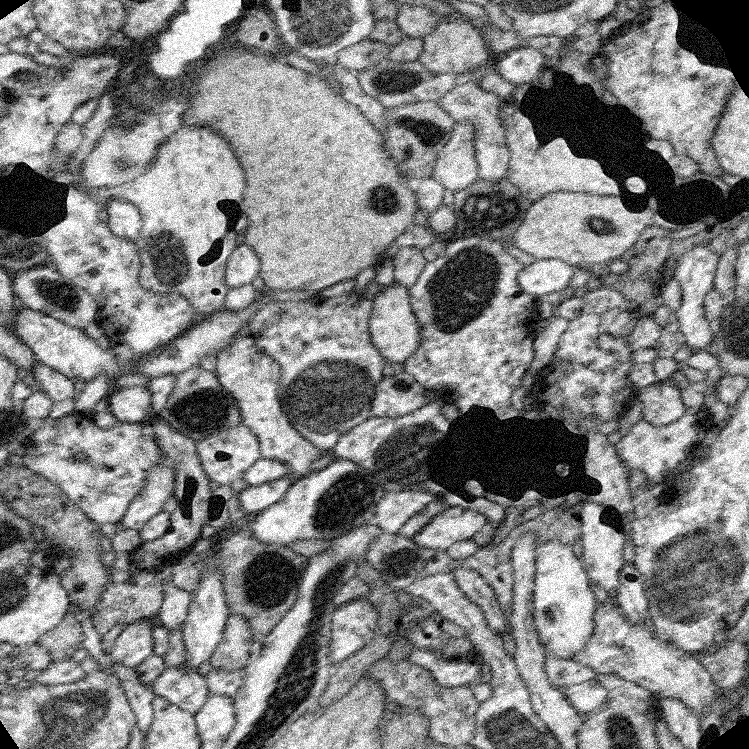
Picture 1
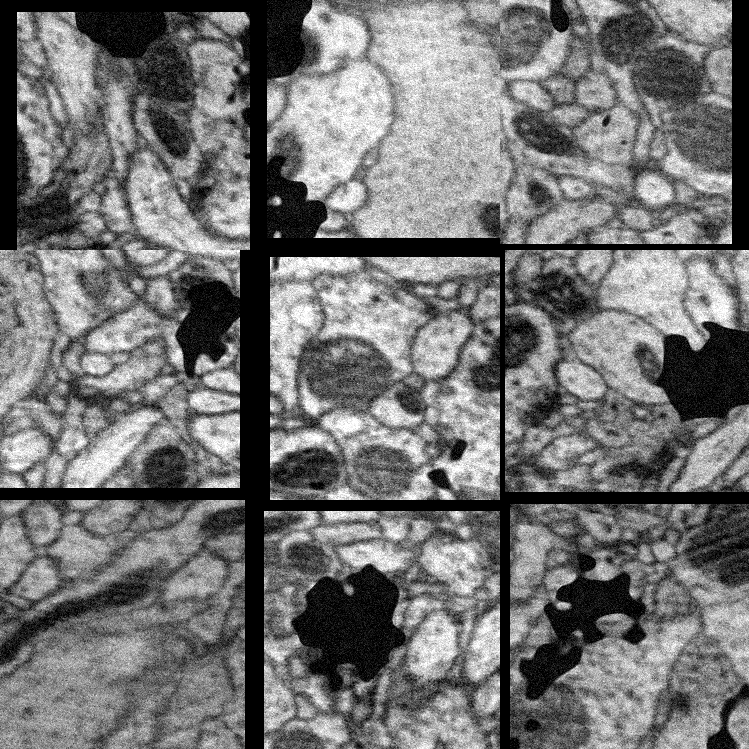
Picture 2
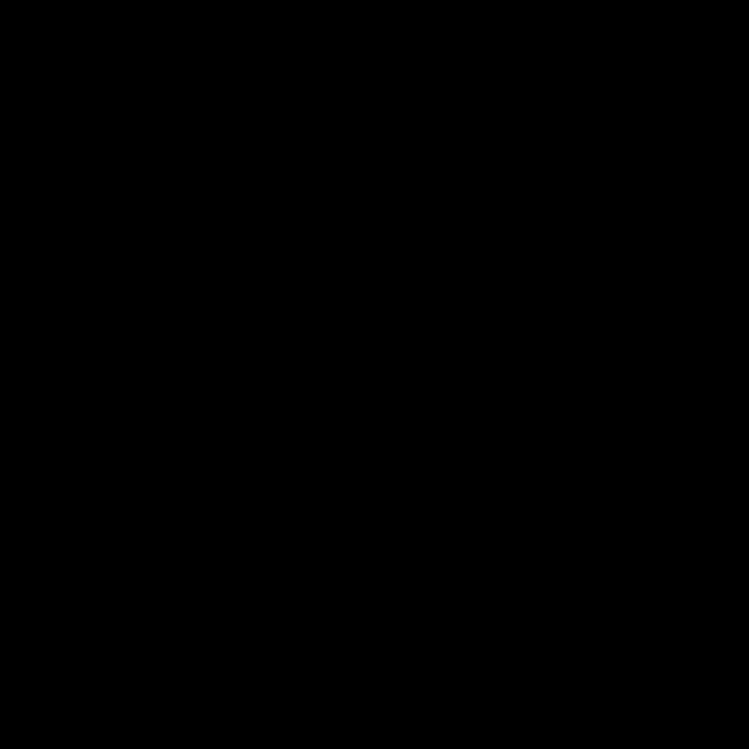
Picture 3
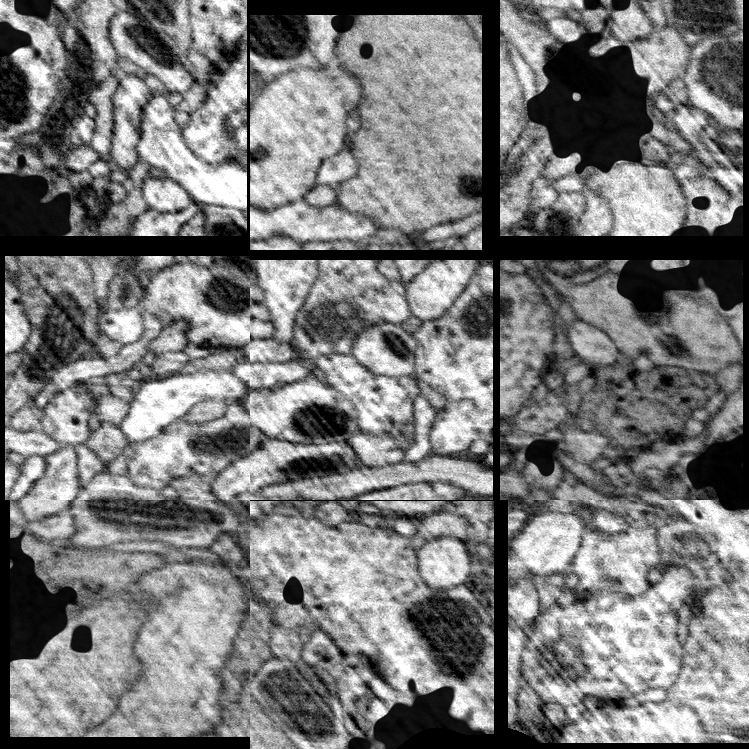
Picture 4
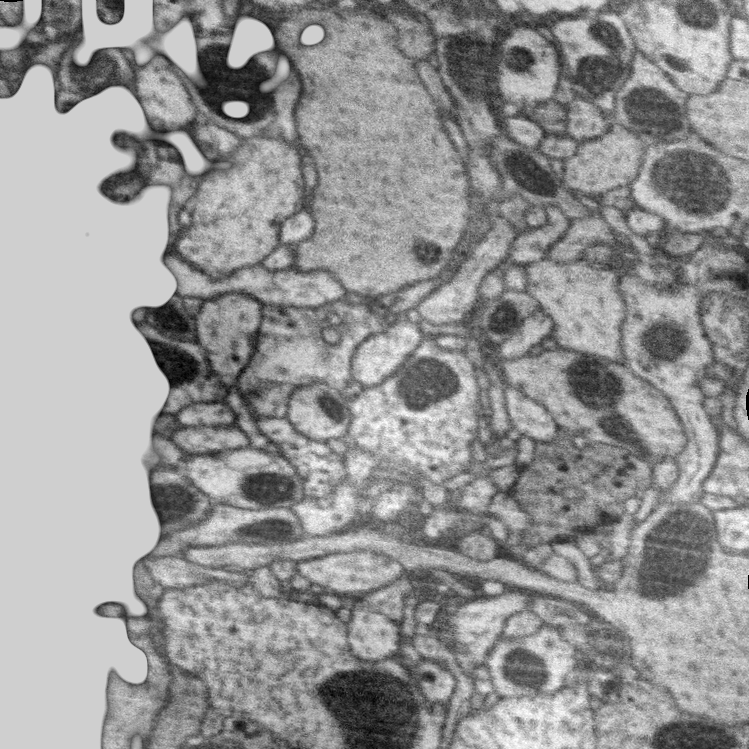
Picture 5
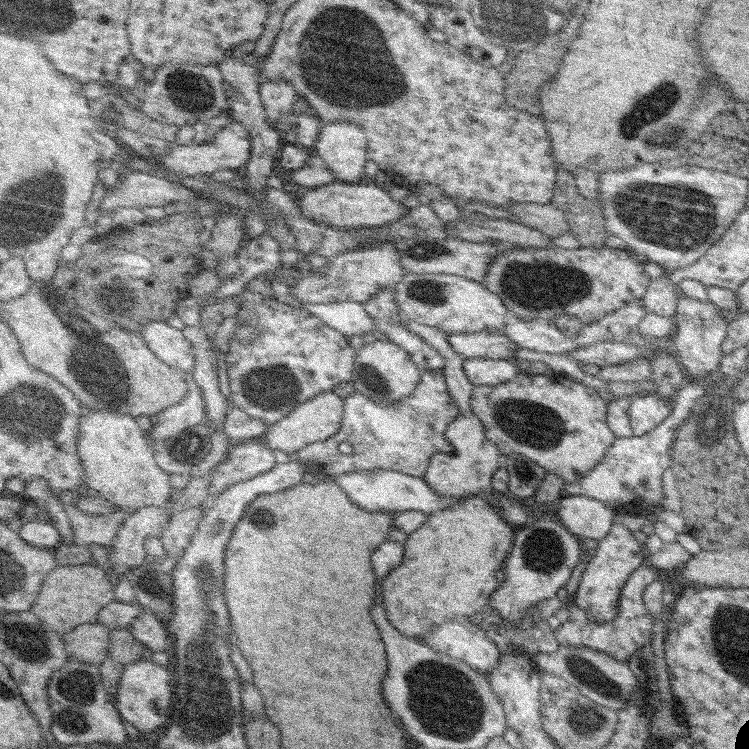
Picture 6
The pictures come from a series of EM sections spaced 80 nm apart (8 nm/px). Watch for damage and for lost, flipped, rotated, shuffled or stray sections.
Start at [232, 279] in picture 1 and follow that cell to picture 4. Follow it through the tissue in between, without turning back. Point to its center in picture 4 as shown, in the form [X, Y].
[341, 168]

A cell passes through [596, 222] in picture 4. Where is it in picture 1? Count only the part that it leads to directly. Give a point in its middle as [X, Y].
[469, 102]

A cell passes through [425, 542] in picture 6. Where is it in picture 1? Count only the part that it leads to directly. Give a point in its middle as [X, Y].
[189, 199]

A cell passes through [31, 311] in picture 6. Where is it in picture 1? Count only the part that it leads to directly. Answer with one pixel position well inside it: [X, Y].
[582, 229]

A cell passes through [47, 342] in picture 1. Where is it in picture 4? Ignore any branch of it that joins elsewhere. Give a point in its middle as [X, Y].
[227, 184]

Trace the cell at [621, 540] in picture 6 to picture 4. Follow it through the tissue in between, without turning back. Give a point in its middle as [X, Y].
[132, 95]

